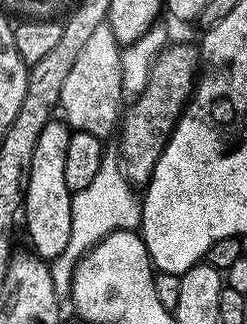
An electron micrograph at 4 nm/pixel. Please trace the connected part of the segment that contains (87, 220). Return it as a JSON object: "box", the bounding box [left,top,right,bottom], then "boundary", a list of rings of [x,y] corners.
{"box":[50,151,143,299],"boundary":[[[107,151],[103,154],[101,171],[89,182],[89,187],[71,195],[71,230],[69,243],[65,251],[56,261],[50,262],[51,278],[55,293],[60,299],[70,298],[71,280],[78,263],[95,245],[101,243],[110,233],[117,233],[122,229],[140,228],[143,220],[143,206],[138,192],[127,181],[123,174],[123,166],[119,164],[119,154]]]}

